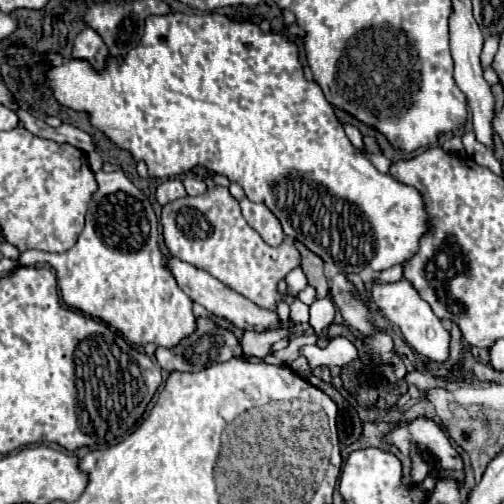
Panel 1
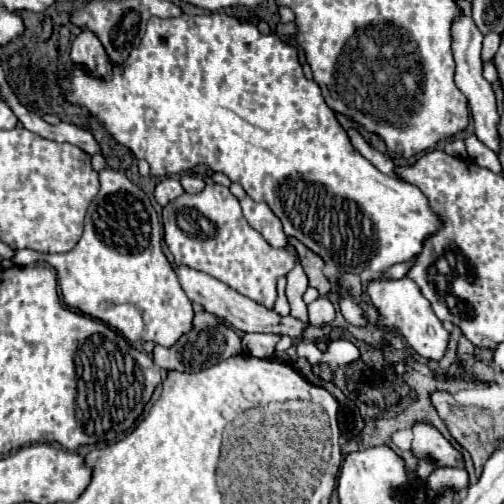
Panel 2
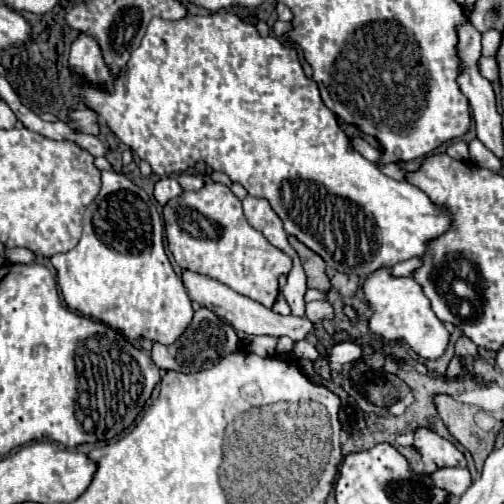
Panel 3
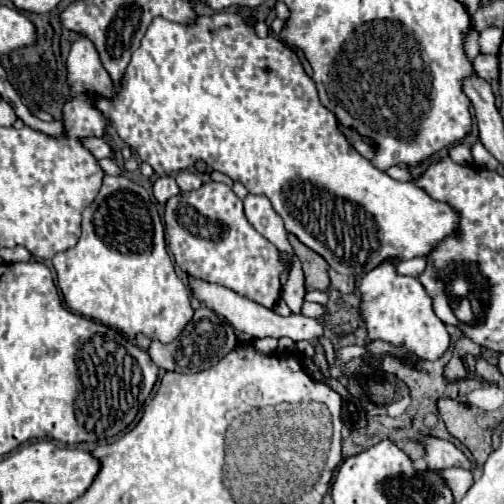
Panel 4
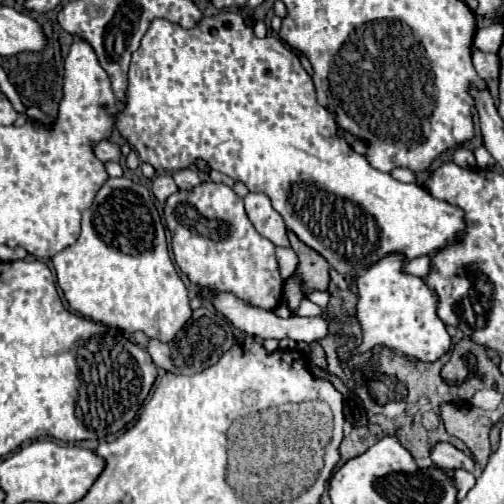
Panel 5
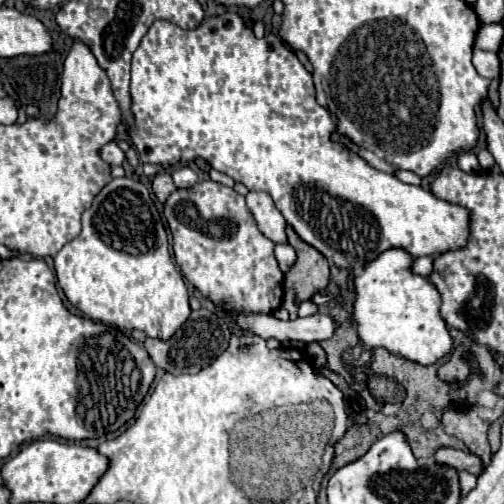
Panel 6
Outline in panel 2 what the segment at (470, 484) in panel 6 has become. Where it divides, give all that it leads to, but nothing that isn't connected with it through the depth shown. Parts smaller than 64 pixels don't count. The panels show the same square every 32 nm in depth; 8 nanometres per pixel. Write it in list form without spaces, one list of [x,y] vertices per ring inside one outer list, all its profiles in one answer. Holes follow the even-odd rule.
[[[438,468],[434,470],[428,478],[426,478],[426,486],[436,490],[438,486],[448,486],[454,492],[462,492],[468,484],[468,474],[466,470],[458,470],[458,468]]]

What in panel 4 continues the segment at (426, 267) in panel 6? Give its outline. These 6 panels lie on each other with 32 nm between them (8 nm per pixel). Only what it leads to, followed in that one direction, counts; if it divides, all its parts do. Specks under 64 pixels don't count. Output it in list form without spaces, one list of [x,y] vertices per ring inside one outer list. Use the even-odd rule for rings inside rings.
[[[412,258],[412,260],[404,260],[396,266],[396,272],[398,274],[404,274],[404,276],[416,276],[424,270],[424,264],[426,264],[426,258]]]

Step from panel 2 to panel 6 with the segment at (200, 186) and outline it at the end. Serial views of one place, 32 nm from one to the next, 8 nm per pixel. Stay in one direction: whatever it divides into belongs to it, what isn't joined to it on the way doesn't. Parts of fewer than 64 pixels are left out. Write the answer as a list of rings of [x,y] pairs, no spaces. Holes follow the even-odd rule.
[[[178,168],[178,170],[174,170],[172,178],[174,178],[176,188],[192,188],[198,182],[196,172],[192,172],[190,168]]]

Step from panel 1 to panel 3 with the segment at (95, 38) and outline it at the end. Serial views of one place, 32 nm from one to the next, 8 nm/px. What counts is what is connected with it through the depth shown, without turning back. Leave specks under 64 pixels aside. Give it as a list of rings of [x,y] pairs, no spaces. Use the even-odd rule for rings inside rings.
[[[80,34],[72,42],[70,50],[70,70],[90,82],[106,84],[112,82],[112,72],[104,62],[98,42],[90,34]]]

